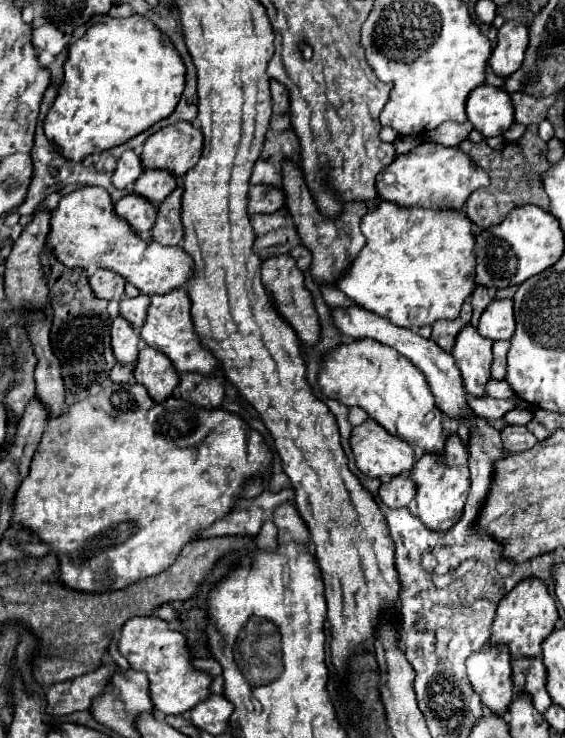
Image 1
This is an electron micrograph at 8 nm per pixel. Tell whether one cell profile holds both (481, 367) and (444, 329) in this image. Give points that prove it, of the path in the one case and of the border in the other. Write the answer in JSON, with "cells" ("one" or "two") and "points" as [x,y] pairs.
{"cells":"two","points":[[452,353],[459,332],[462,332],[463,328],[466,328],[470,325]]}

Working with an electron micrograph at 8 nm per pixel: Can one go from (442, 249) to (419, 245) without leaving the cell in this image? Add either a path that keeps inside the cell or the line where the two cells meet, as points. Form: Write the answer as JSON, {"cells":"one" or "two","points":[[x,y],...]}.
{"cells":"one","points":[[433,251]]}

